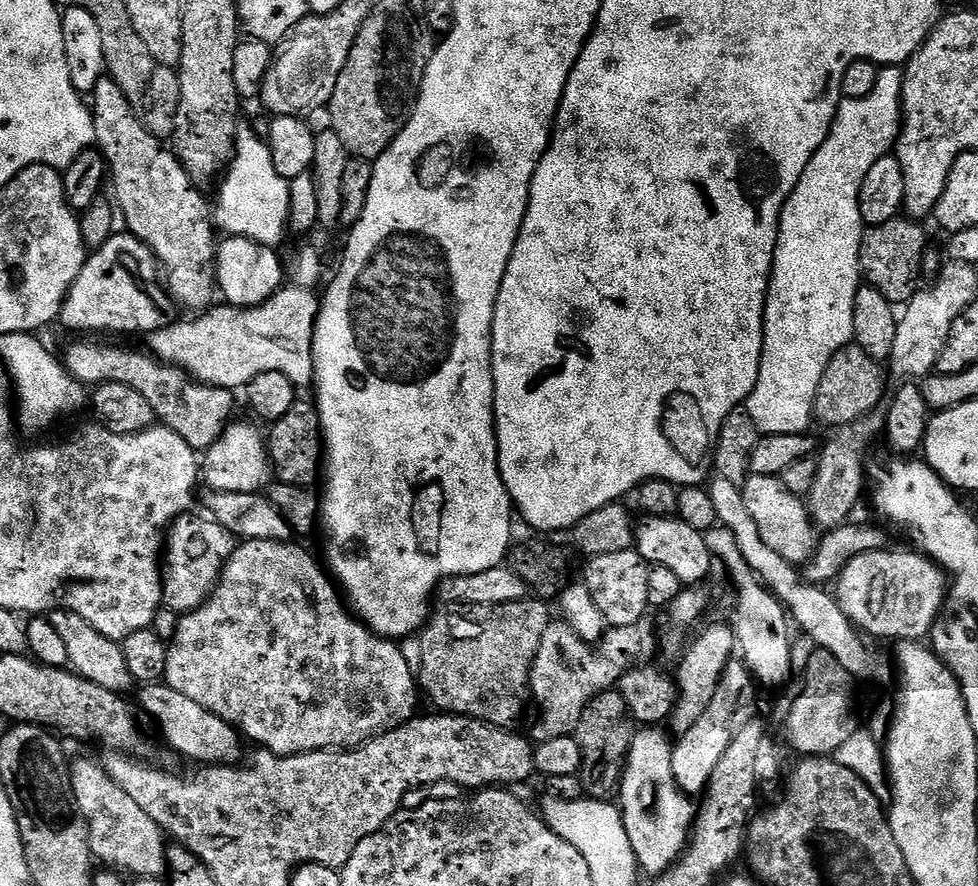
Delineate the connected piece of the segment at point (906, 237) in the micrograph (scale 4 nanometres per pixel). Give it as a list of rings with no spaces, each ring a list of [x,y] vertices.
[[[897,218],[890,222],[871,225],[860,244],[860,270],[863,279],[877,288],[894,306],[907,305],[921,287],[920,267],[924,264],[924,251],[928,236],[923,223],[912,218]]]

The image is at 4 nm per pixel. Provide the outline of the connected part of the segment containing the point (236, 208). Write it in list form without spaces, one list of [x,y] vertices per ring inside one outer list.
[[[241,127],[236,134],[236,152],[222,179],[219,181],[220,197],[214,200],[214,220],[228,236],[244,236],[256,243],[279,246],[284,231],[289,231],[288,211],[290,190],[288,181],[274,170],[265,137],[255,136],[250,129]]]

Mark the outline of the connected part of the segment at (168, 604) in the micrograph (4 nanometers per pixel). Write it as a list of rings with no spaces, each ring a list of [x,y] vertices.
[[[185,514],[172,523],[166,533],[162,549],[162,579],[164,581],[163,607],[177,614],[193,612],[212,597],[212,591],[220,580],[226,562],[234,554],[238,543],[236,537],[222,526],[201,514]]]

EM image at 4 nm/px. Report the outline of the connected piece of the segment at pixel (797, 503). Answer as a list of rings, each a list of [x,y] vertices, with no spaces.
[[[749,475],[742,485],[746,507],[750,510],[750,517],[758,526],[762,540],[777,551],[782,558],[795,566],[803,566],[812,559],[818,543],[818,529],[808,514],[807,503],[801,497],[794,495],[786,486],[774,476]]]

